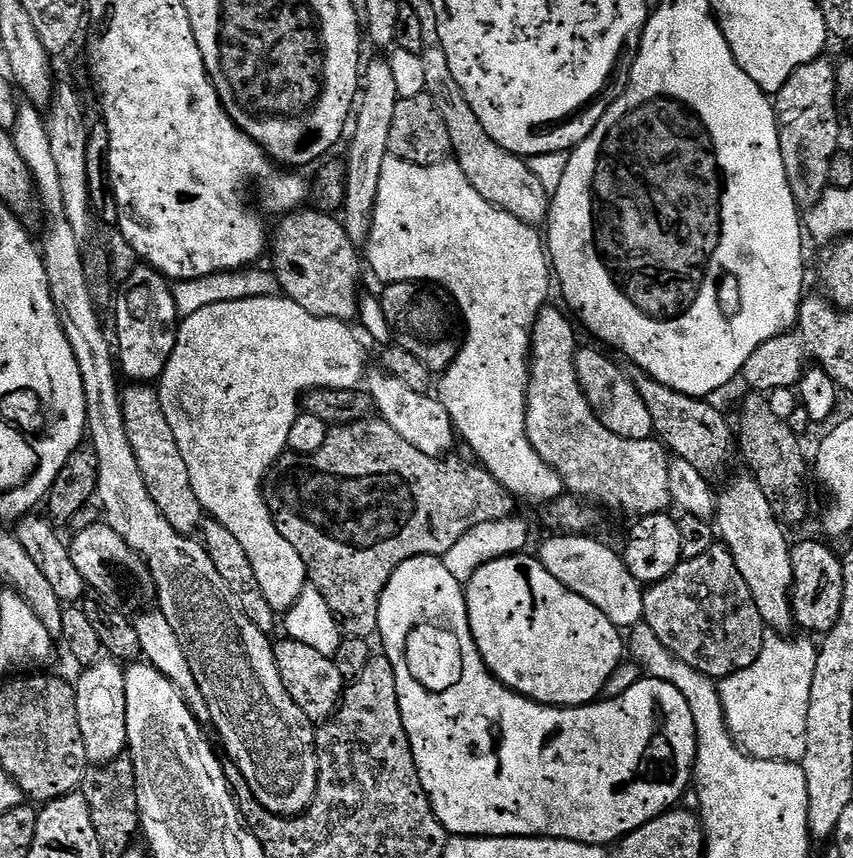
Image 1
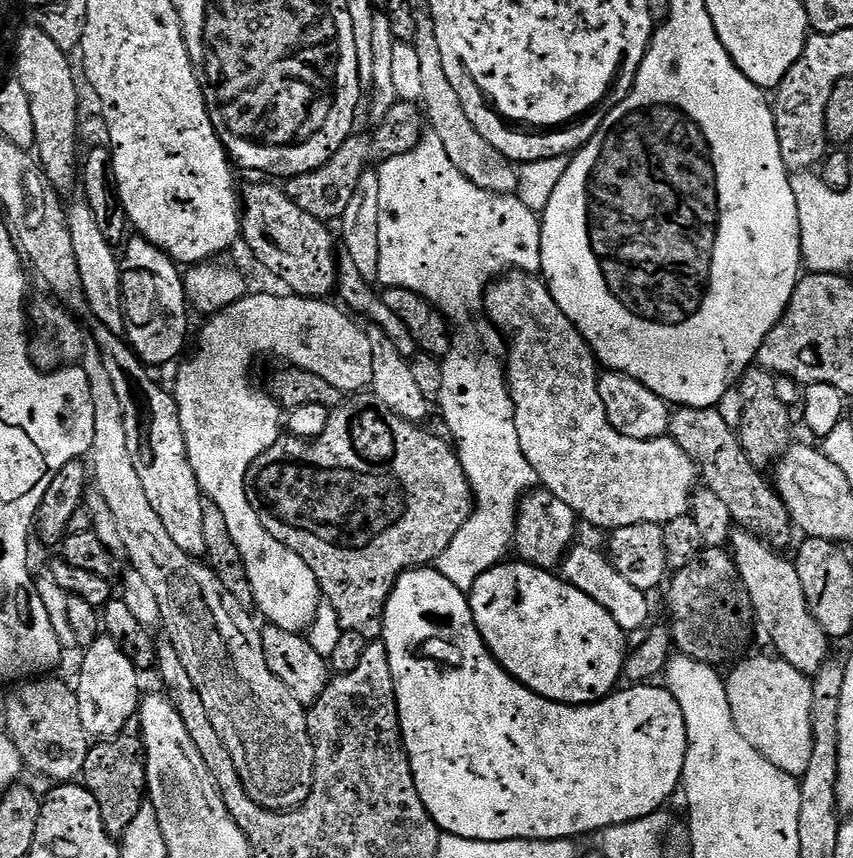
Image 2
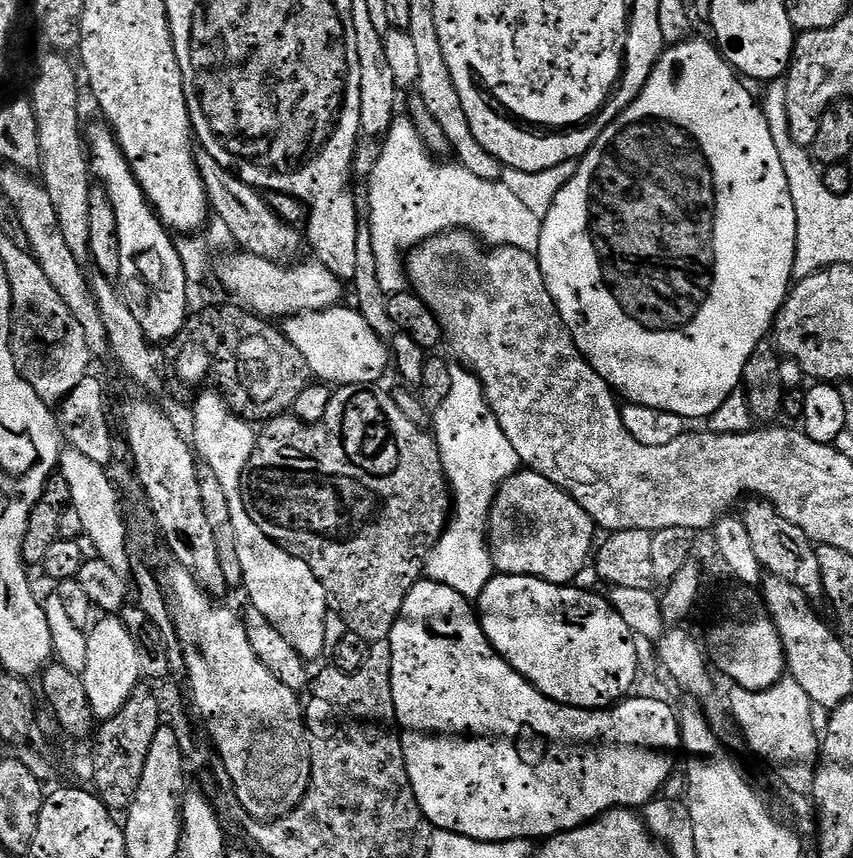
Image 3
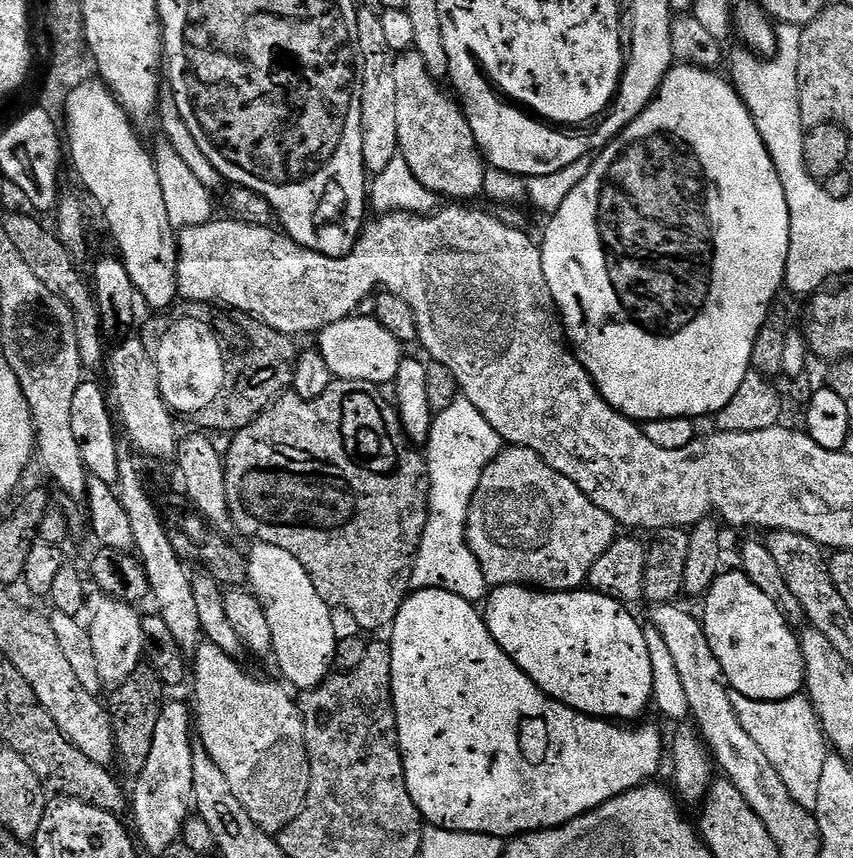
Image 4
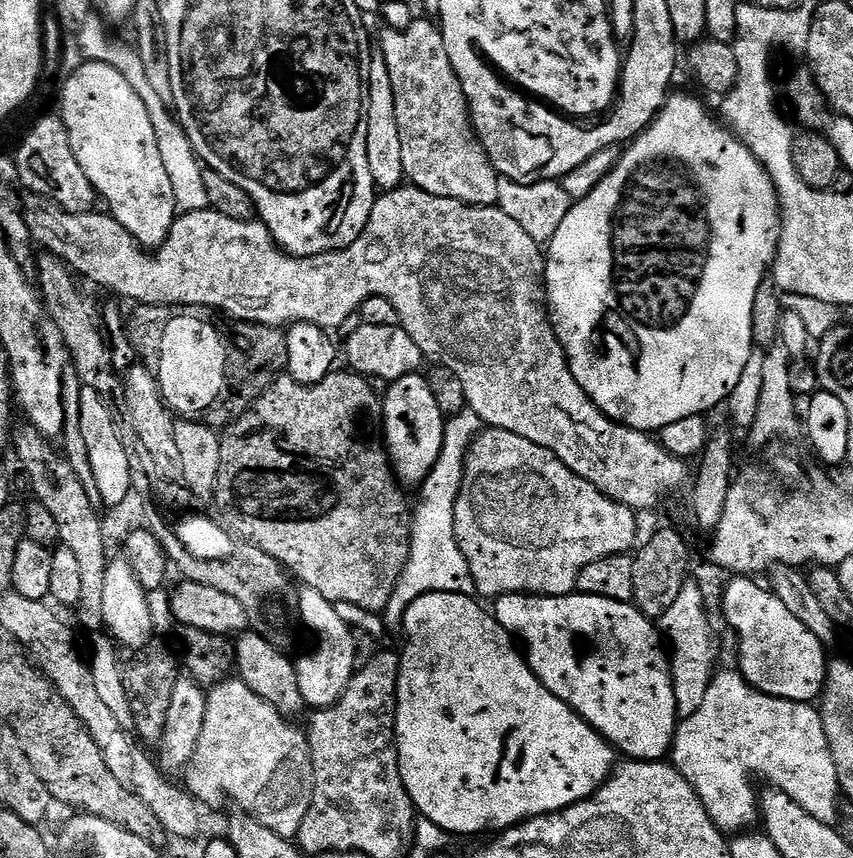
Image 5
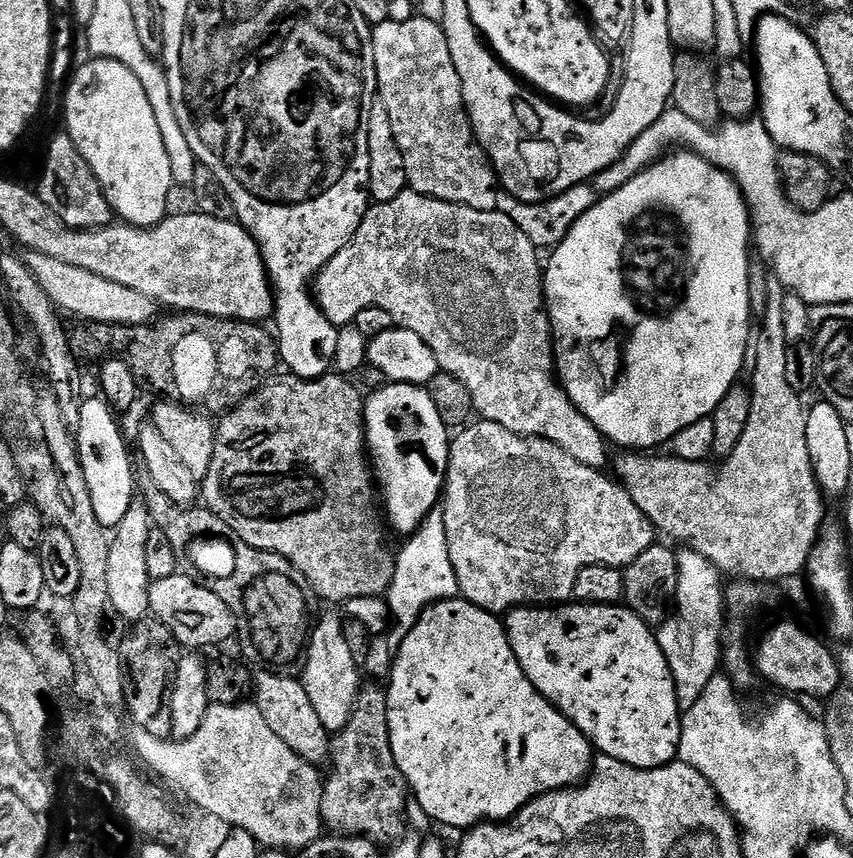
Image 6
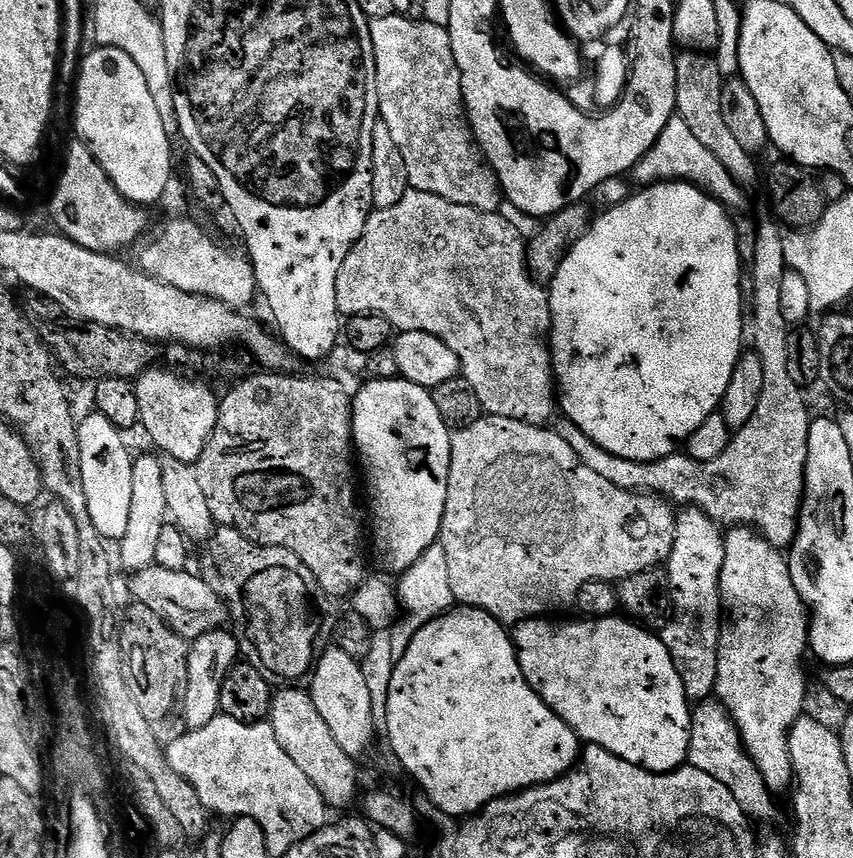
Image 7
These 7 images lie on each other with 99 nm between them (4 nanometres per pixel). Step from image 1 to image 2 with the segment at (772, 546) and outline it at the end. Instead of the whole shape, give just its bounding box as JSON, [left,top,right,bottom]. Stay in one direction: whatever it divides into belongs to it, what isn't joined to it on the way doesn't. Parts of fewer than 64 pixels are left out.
[730,530,830,677]

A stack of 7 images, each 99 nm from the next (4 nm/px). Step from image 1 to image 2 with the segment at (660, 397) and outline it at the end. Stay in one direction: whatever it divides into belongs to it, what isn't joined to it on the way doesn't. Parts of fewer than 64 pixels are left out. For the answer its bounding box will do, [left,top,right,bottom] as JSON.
[668,407,794,550]

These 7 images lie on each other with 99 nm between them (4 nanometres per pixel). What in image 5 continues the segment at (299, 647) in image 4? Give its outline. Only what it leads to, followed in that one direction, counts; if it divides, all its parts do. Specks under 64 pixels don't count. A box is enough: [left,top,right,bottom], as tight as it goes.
[294,588,354,709]

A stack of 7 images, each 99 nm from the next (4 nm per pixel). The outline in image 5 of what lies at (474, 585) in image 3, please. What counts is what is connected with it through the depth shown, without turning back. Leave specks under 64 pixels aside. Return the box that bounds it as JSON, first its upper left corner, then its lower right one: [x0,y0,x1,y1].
[382,410,482,633]

